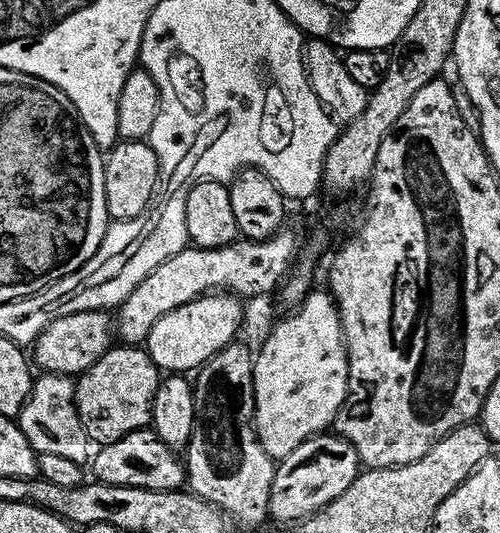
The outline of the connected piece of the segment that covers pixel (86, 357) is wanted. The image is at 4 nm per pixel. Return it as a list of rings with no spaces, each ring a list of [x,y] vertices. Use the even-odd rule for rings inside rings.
[[[99,308],[79,310],[75,314],[55,318],[55,322],[47,325],[37,336],[31,356],[42,373],[73,378],[88,370],[101,355],[108,352],[114,340],[115,324],[108,311]]]

